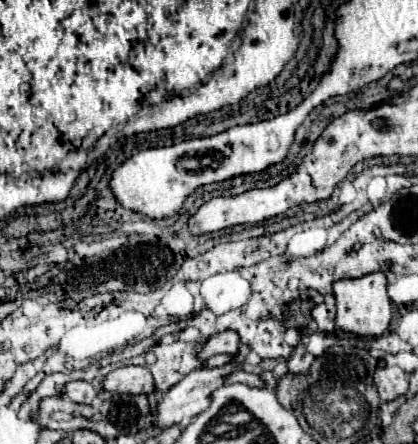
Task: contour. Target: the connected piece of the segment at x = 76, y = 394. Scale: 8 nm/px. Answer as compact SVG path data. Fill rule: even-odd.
M70 381L64 387L64 395L74 403L92 403L96 399L96 391L88 381Z

